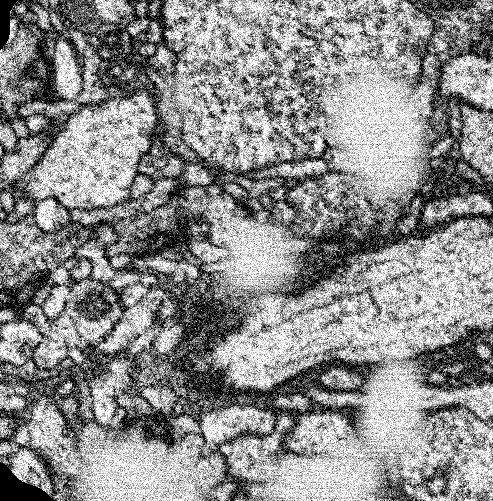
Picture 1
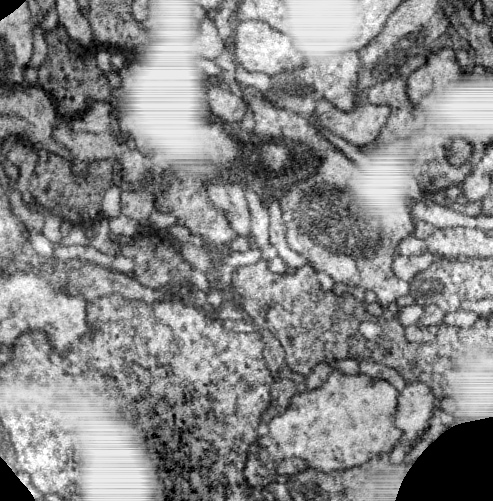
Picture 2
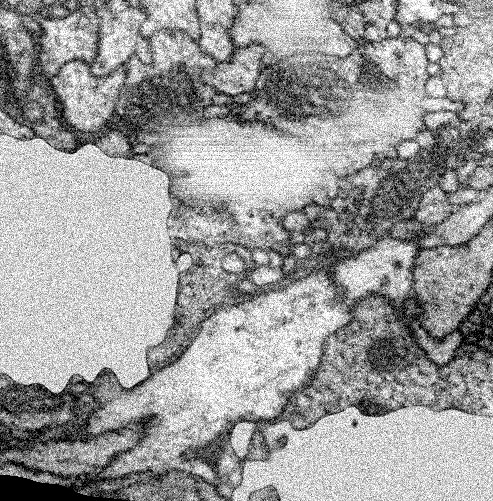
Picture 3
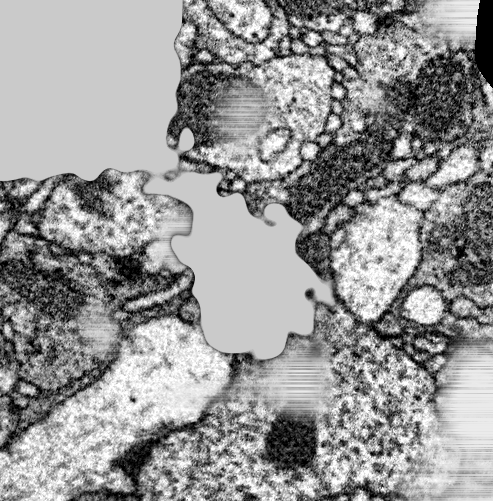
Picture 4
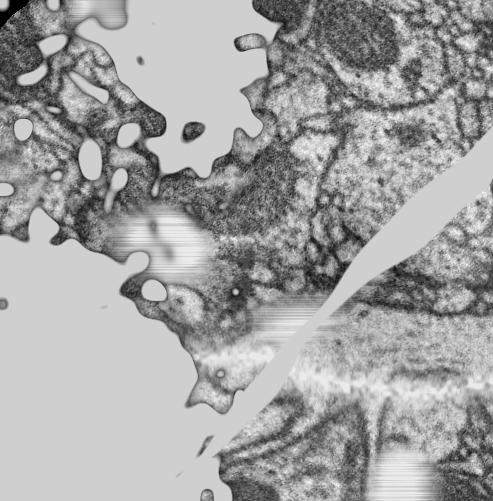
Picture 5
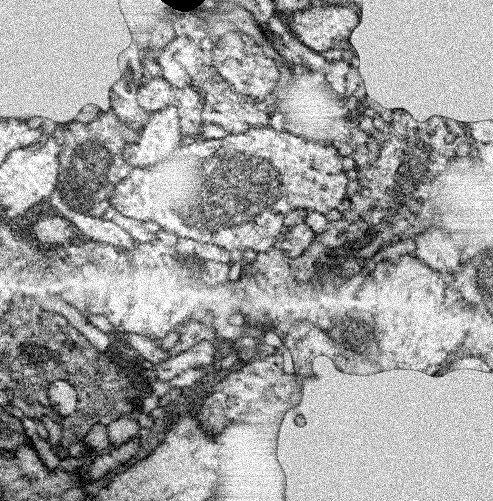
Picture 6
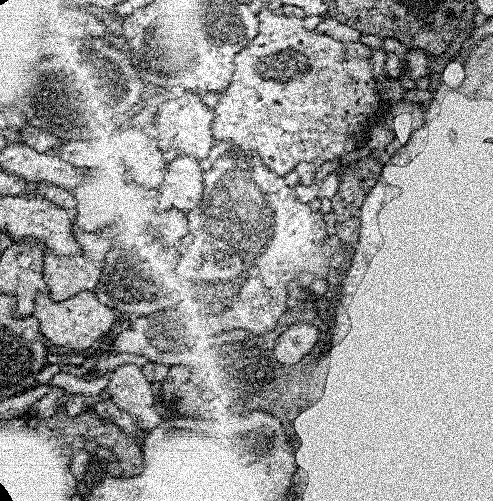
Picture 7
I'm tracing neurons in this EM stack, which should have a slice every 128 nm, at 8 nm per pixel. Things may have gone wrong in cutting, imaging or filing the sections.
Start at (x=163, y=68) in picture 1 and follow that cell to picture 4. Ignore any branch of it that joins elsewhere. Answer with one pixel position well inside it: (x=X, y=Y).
(x=388, y=326)

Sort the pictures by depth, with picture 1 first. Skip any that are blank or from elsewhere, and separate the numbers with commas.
1, 2, 6, 4, 3, 7, 5

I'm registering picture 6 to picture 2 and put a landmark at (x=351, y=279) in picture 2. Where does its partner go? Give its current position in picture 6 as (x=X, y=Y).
(x=285, y=216)

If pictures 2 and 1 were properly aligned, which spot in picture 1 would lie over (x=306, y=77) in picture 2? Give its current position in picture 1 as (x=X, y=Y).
(x=296, y=433)

